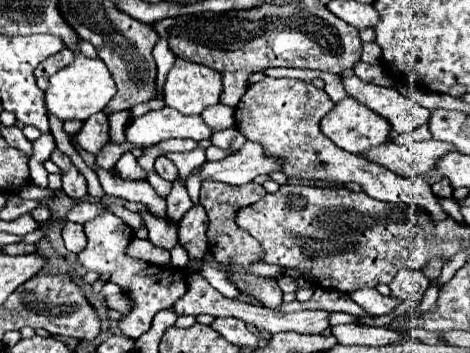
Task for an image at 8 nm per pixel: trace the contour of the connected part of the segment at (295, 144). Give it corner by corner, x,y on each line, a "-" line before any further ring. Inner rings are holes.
264,78
262,82
248,86
246,94
240,98
240,104
236,106
236,128
248,140
254,140
254,142
262,144
264,150
268,150
268,154
278,156
284,162
284,174
288,174
290,178
332,180
332,182
340,182
340,184
358,182
358,184
364,186
364,192
372,198
378,198
378,200
384,200
384,202
402,202
402,204
408,204
408,206
424,208
436,220
448,218
448,212
444,212
442,204
432,194
430,184
426,180
396,176
396,174
380,168
374,162
366,162
364,158
360,158
356,154
348,154
346,150
340,150
338,146
332,146
332,140
324,138
324,134
320,132
320,120
330,110
332,110
332,100
328,98
328,94
324,90
314,88
312,82
302,82
302,80
294,80
294,78

